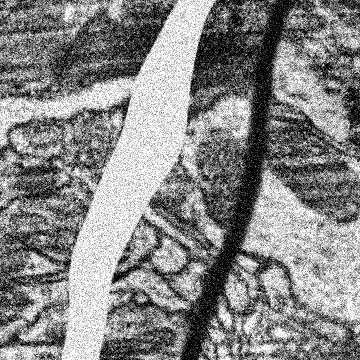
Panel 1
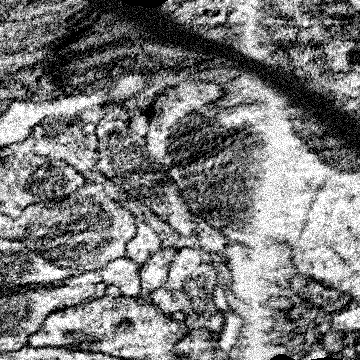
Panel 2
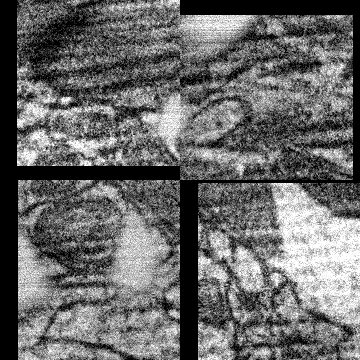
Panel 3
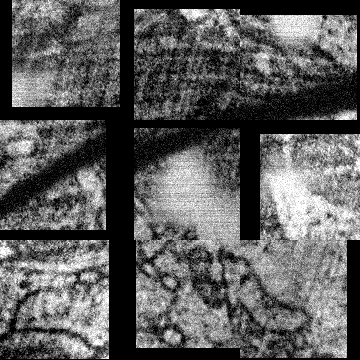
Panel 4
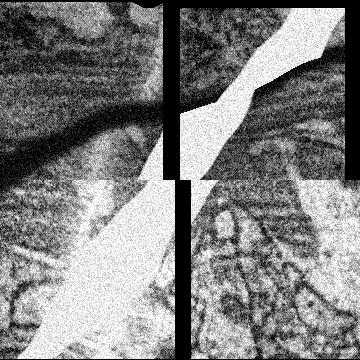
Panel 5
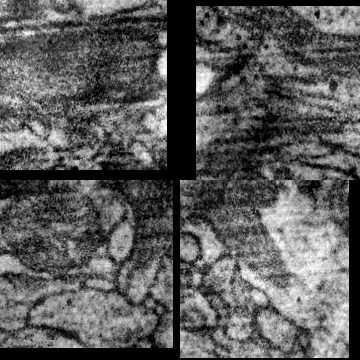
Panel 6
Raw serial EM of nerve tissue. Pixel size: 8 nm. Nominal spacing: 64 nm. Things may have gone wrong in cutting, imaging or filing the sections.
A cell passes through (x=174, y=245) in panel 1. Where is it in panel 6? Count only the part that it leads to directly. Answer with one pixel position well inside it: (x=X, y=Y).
(x=121, y=242)

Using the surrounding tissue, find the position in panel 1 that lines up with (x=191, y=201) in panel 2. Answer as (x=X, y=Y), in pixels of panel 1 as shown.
(x=222, y=218)

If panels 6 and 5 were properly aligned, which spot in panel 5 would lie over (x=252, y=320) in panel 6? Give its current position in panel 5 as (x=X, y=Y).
(x=294, y=306)

